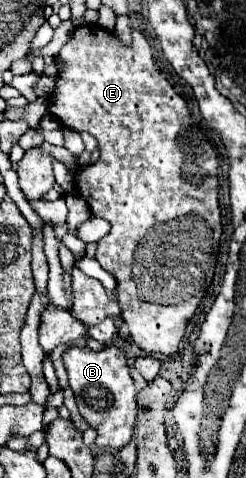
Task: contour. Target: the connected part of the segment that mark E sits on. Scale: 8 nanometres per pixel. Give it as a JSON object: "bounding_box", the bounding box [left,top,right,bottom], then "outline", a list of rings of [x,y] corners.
{"bounding_box":[48,24,222,356],"outline":[[[86,24],[86,26],[78,26],[74,30],[72,40],[62,46],[60,54],[56,56],[56,66],[60,70],[60,82],[56,84],[54,96],[50,98],[48,104],[48,112],[52,116],[56,116],[66,128],[76,130],[76,132],[88,132],[98,140],[98,150],[100,150],[100,158],[90,164],[84,166],[78,176],[76,176],[76,184],[78,184],[78,192],[80,196],[90,204],[92,214],[98,218],[104,218],[110,222],[112,230],[108,236],[104,236],[102,240],[98,240],[98,252],[96,252],[96,260],[100,262],[100,266],[104,270],[108,270],[116,280],[118,280],[118,302],[122,308],[122,318],[130,330],[130,336],[134,340],[136,346],[140,346],[142,350],[150,352],[150,354],[158,354],[158,356],[172,356],[178,352],[180,340],[186,332],[186,326],[190,322],[190,318],[194,316],[206,288],[212,282],[214,276],[214,266],[216,266],[216,254],[218,254],[218,244],[220,244],[220,236],[222,236],[222,222],[220,222],[220,204],[218,204],[218,158],[216,152],[212,150],[210,144],[206,144],[206,136],[196,130],[196,124],[186,108],[186,102],[182,100],[182,96],[176,94],[174,87],[168,84],[168,80],[160,72],[150,52],[150,44],[148,40],[134,30],[134,40],[132,46],[124,46],[112,32],[102,30],[100,26],[94,24]]]}

